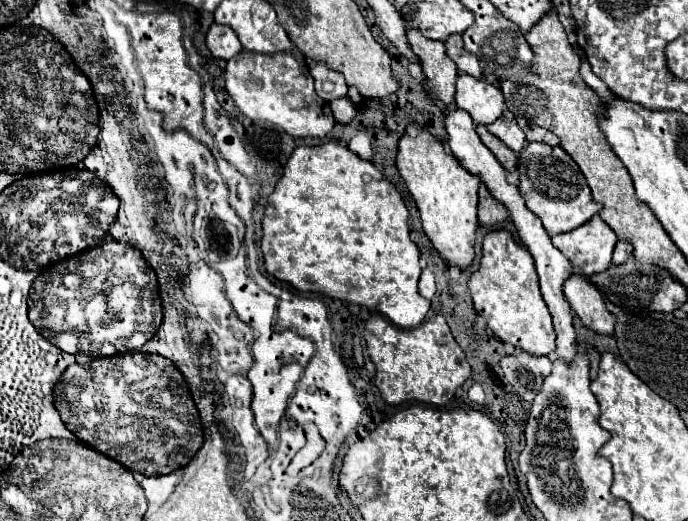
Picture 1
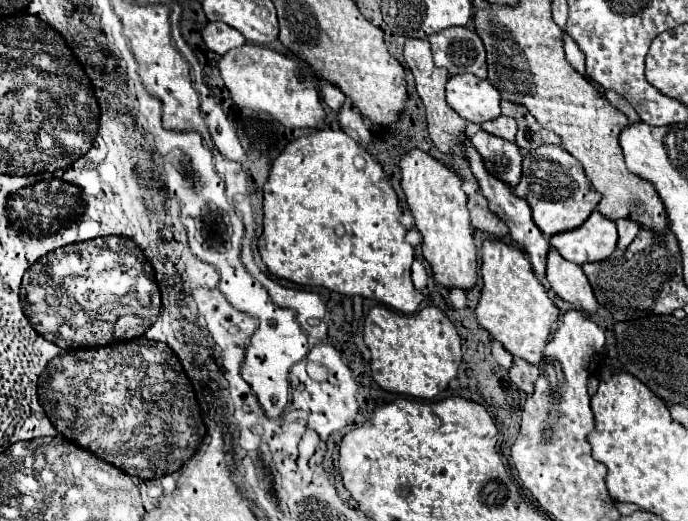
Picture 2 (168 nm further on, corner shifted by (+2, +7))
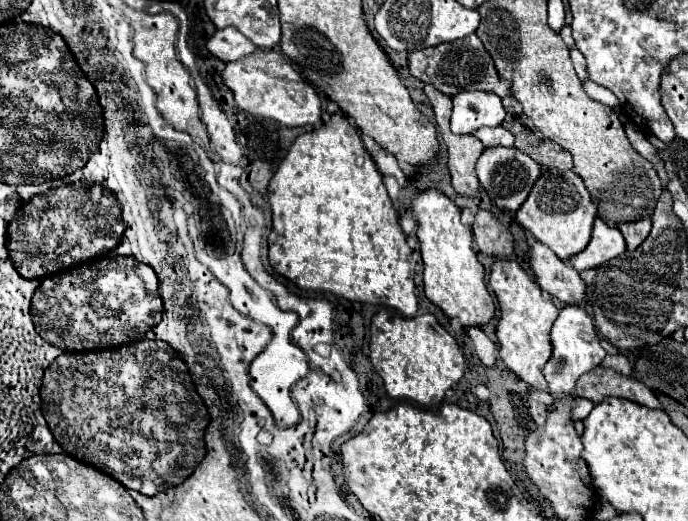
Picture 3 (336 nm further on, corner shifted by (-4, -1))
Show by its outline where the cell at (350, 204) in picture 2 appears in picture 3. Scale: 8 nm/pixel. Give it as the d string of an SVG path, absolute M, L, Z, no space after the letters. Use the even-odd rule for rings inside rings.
M343 113L331 115L331 121L311 133L299 135L289 147L269 183L269 205L273 211L273 229L269 235L271 267L297 283L305 291L333 293L349 301L385 305L411 317L417 313L417 297L411 267L411 249L399 227L383 177L375 161L361 143L359 131Z

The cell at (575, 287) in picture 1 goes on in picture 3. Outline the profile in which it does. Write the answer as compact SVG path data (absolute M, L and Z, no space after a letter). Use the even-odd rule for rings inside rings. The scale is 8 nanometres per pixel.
M533 243L529 249L529 267L543 291L567 305L581 305L585 299L585 283L571 263L563 263L551 255L549 247Z

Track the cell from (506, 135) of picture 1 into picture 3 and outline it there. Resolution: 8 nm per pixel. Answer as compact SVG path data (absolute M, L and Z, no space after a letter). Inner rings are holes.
M483 127L473 133L485 147L513 147L513 135L503 127Z

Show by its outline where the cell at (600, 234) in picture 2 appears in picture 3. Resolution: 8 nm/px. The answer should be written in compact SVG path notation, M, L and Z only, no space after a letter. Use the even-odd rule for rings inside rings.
M595 219L589 245L579 255L575 255L569 263L581 273L585 269L593 269L593 267L599 267L599 265L615 259L625 249L627 249L625 239L617 231L617 227L609 227L605 221Z

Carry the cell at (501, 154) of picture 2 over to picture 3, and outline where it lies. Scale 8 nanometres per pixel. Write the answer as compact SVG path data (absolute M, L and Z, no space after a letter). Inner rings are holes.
M491 147L491 149L483 151L483 155L479 157L479 161L475 165L475 171L477 171L479 183L487 191L491 203L499 209L507 209L507 211L515 213L525 203L531 187L539 179L541 165L537 161L533 161L531 157L527 157L525 153L517 151L515 147L511 147L511 149Z

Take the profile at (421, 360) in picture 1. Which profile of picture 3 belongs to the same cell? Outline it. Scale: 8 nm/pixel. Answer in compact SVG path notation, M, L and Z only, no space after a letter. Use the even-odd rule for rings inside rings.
M391 309L377 311L371 319L369 349L371 365L381 375L387 393L395 399L409 399L429 409L437 409L445 391L463 377L465 357L459 345L429 313L403 317Z

